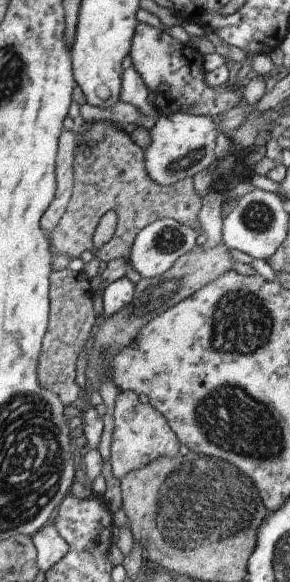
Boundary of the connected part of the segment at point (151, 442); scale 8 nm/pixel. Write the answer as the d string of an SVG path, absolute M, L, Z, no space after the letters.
M118 391L113 408L113 423L110 442L110 468L114 477L124 477L130 471L154 460L156 457L173 457L180 445L176 435L170 430L164 417L148 403L138 402L138 395L130 391Z

